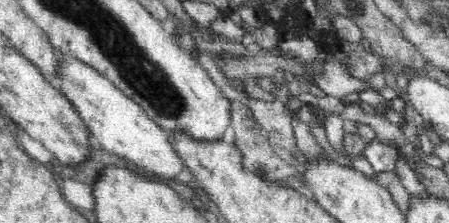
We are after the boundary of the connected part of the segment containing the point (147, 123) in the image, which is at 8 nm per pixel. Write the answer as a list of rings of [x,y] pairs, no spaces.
[[[70,56],[60,60],[57,77],[60,78],[59,91],[72,103],[102,148],[130,160],[138,168],[154,172],[154,176],[160,178],[176,179],[182,172],[185,164],[171,145],[170,133],[155,123],[142,106],[122,93],[110,79]]]

